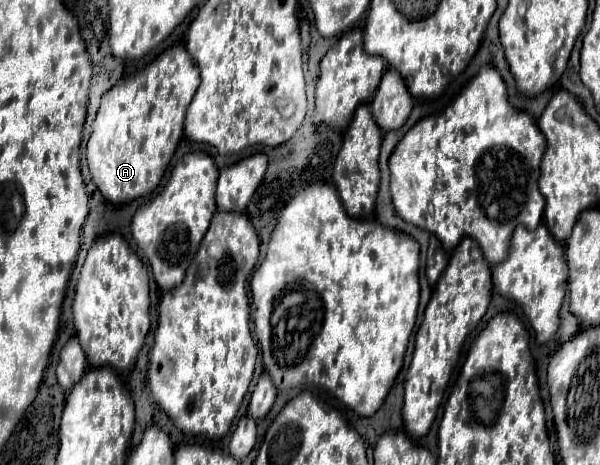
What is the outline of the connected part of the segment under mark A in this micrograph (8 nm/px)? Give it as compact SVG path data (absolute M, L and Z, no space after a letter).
M173 46L159 54L147 68L135 76L125 76L113 86L101 100L97 118L93 122L93 134L87 142L87 160L95 186L103 198L111 204L127 204L139 196L151 194L171 162L177 144L184 136L185 112L199 88L199 70L191 62L191 56L185 48Z

